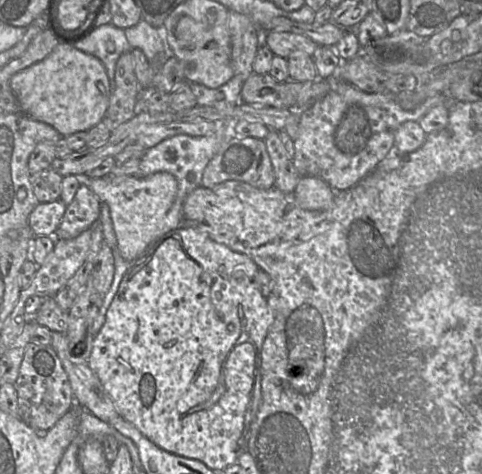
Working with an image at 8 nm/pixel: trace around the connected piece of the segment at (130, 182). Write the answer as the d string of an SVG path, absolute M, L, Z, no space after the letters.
M158 172L147 177L103 177L83 183L89 186L101 202L108 205L117 239L116 246L123 259L135 262L160 239L159 227L177 194L177 180L172 174Z

